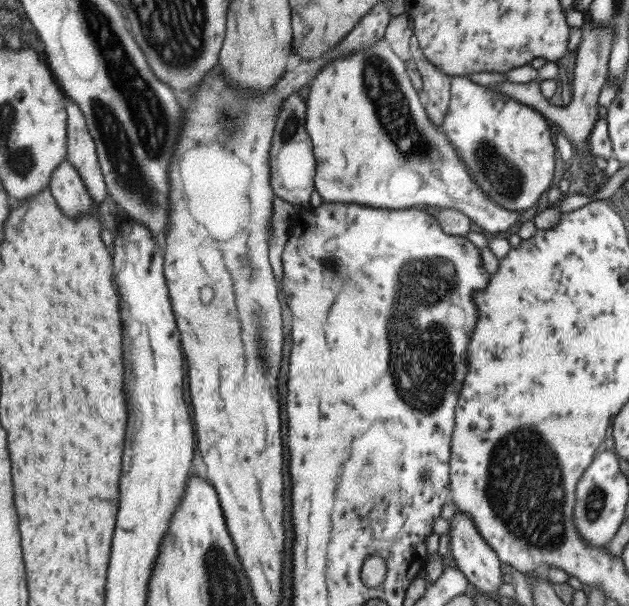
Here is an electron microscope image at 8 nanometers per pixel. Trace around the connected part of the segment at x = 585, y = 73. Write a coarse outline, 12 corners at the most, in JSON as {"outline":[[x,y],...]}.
{"outline":[[584,19],[574,57],[572,96],[553,106],[539,80],[488,84],[538,110],[596,173],[588,135],[608,73],[613,29]]}

